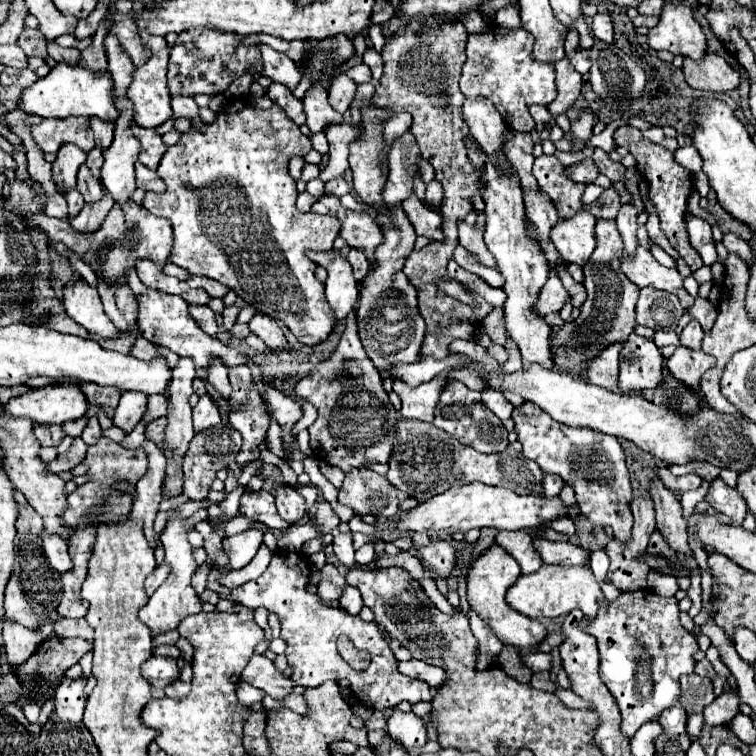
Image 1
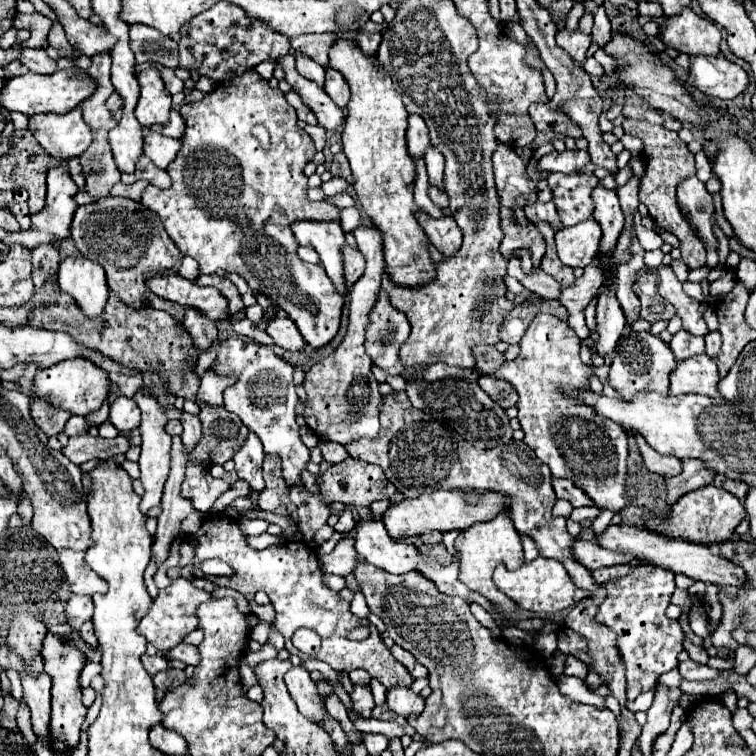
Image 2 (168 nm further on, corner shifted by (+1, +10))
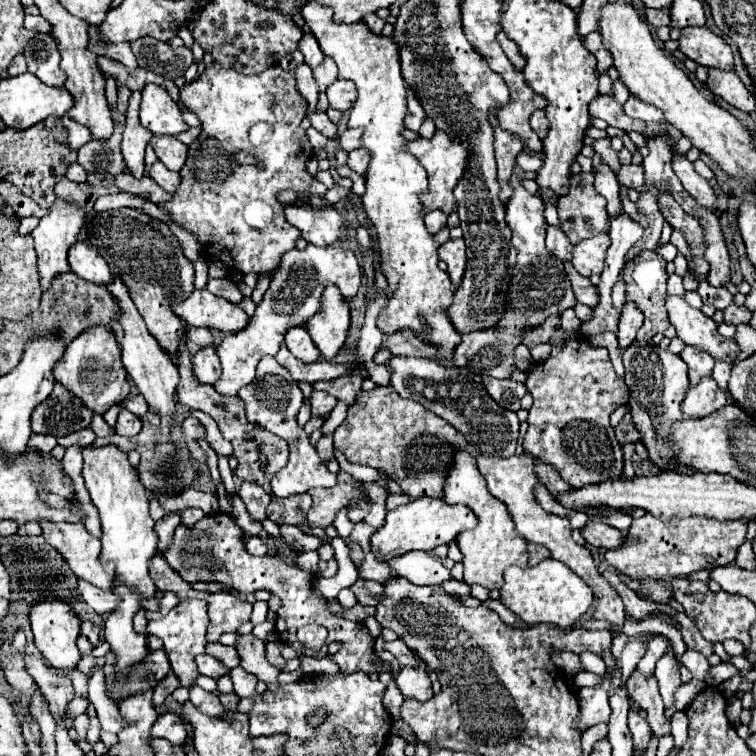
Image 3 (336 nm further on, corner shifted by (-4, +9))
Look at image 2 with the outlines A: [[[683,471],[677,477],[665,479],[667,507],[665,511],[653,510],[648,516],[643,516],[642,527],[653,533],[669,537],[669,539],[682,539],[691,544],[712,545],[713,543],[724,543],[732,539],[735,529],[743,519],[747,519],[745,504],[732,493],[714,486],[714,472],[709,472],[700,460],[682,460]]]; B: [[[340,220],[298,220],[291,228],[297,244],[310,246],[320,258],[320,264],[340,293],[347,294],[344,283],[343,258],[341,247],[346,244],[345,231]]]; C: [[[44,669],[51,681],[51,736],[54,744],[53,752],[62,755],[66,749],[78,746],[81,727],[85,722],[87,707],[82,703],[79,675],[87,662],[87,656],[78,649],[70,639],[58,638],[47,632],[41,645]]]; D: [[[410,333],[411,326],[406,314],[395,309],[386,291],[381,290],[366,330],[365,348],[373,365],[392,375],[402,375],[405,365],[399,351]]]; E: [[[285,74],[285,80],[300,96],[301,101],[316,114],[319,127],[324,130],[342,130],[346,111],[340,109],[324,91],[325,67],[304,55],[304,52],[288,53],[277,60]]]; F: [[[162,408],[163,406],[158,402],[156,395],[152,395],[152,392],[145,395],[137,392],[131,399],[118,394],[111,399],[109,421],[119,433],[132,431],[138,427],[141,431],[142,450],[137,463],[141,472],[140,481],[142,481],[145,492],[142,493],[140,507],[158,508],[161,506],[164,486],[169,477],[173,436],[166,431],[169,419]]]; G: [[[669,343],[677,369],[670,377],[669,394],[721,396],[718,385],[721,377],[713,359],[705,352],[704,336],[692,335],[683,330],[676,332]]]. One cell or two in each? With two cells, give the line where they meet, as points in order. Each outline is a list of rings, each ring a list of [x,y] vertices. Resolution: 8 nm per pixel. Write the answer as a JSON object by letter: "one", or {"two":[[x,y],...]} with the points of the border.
{"A":{"two":[[713,484],[706,484],[690,490],[667,507]]},"B":"one","C":"one","D":"one","E":{"two":[[293,52],[295,69],[302,76],[313,80],[322,88]]},"F":{"two":[[133,397],[134,403],[140,412],[139,426]]},"G":{"two":[[705,352],[691,356],[677,362]]}}

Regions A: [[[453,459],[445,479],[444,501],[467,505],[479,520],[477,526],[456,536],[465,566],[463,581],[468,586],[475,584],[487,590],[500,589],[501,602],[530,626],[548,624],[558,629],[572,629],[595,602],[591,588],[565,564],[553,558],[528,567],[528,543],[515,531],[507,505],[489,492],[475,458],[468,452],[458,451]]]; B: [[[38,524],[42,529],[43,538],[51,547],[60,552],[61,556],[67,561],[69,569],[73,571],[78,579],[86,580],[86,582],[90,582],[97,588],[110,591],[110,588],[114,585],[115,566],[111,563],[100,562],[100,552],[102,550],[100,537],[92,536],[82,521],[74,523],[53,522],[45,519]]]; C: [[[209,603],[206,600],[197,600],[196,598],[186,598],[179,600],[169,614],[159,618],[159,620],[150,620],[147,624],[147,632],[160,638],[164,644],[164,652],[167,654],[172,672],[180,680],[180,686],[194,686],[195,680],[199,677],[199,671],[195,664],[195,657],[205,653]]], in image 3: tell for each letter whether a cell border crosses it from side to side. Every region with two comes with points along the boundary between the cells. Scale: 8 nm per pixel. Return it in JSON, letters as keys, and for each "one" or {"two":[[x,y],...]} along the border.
{"A":{"two":[[527,567],[509,565],[503,571],[503,582],[500,588]]},"B":"one","C":"one"}

